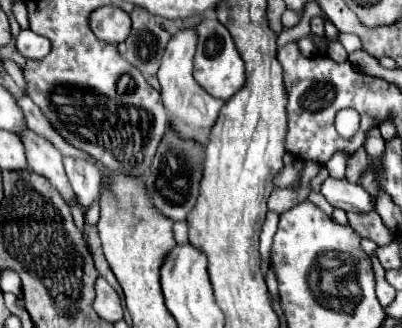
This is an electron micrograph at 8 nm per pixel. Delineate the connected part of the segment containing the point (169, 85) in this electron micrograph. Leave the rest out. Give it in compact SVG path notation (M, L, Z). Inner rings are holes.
M184 29L176 33L162 57L162 65L158 69L158 81L160 81L160 97L168 115L168 131L174 133L182 141L194 141L202 147L206 147L206 141L210 137L210 131L214 123L218 121L220 109L224 107L226 101L210 97L192 77L192 57L196 51L196 31L194 29Z

